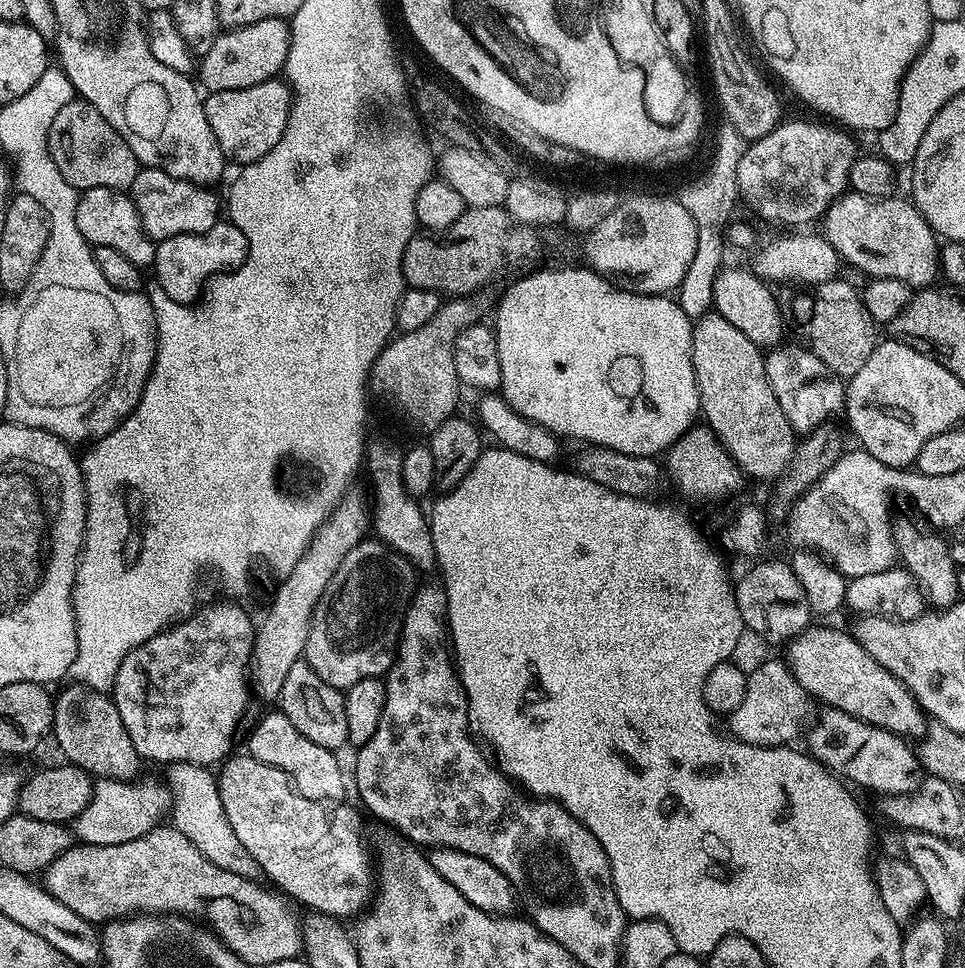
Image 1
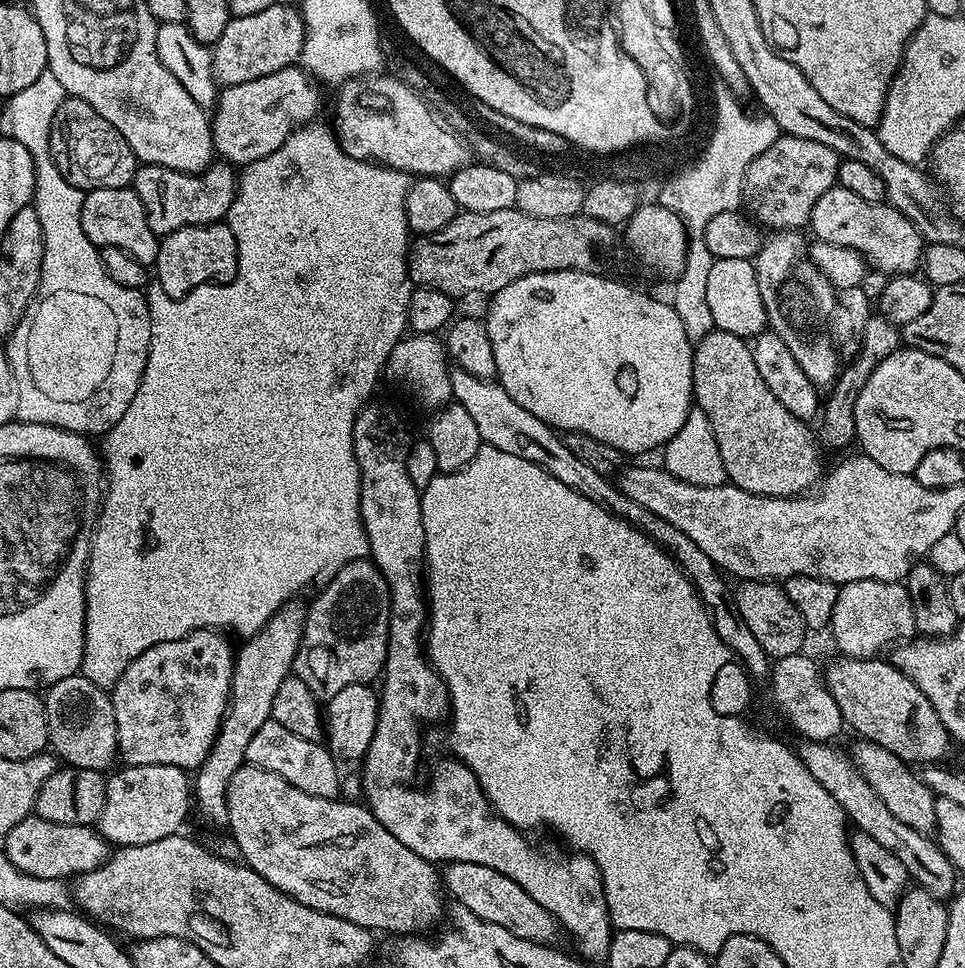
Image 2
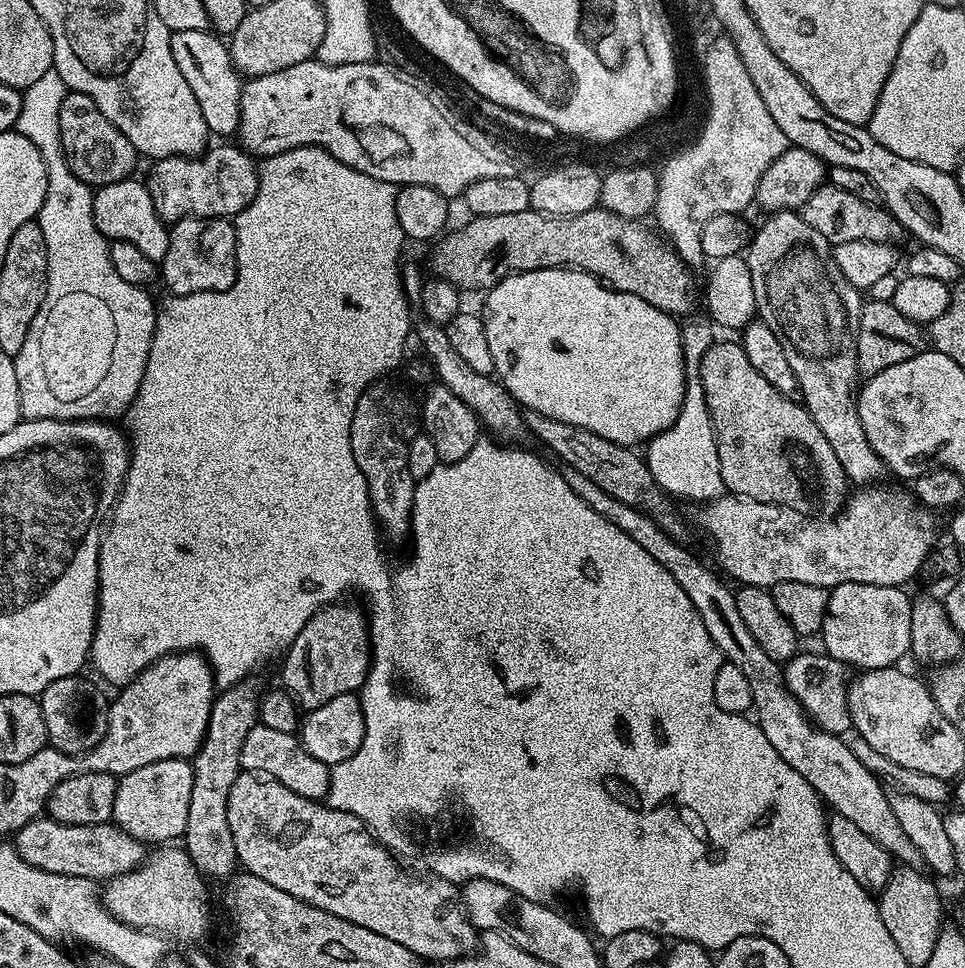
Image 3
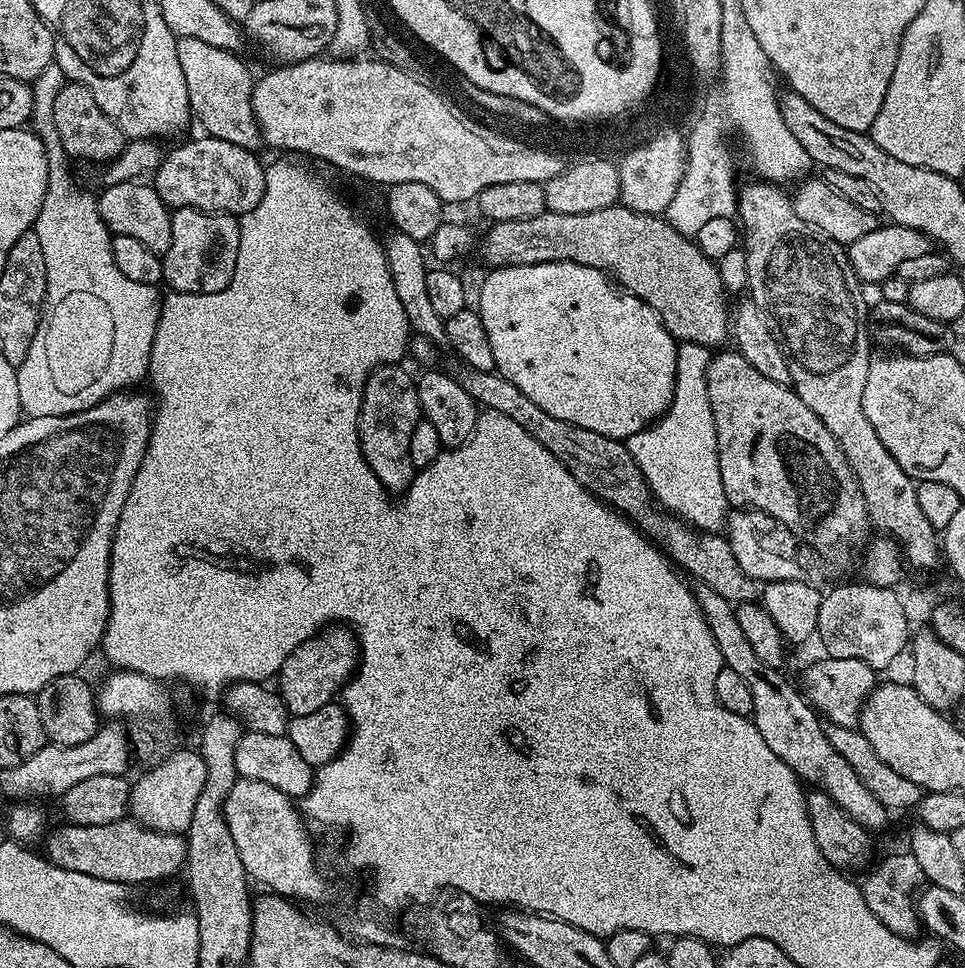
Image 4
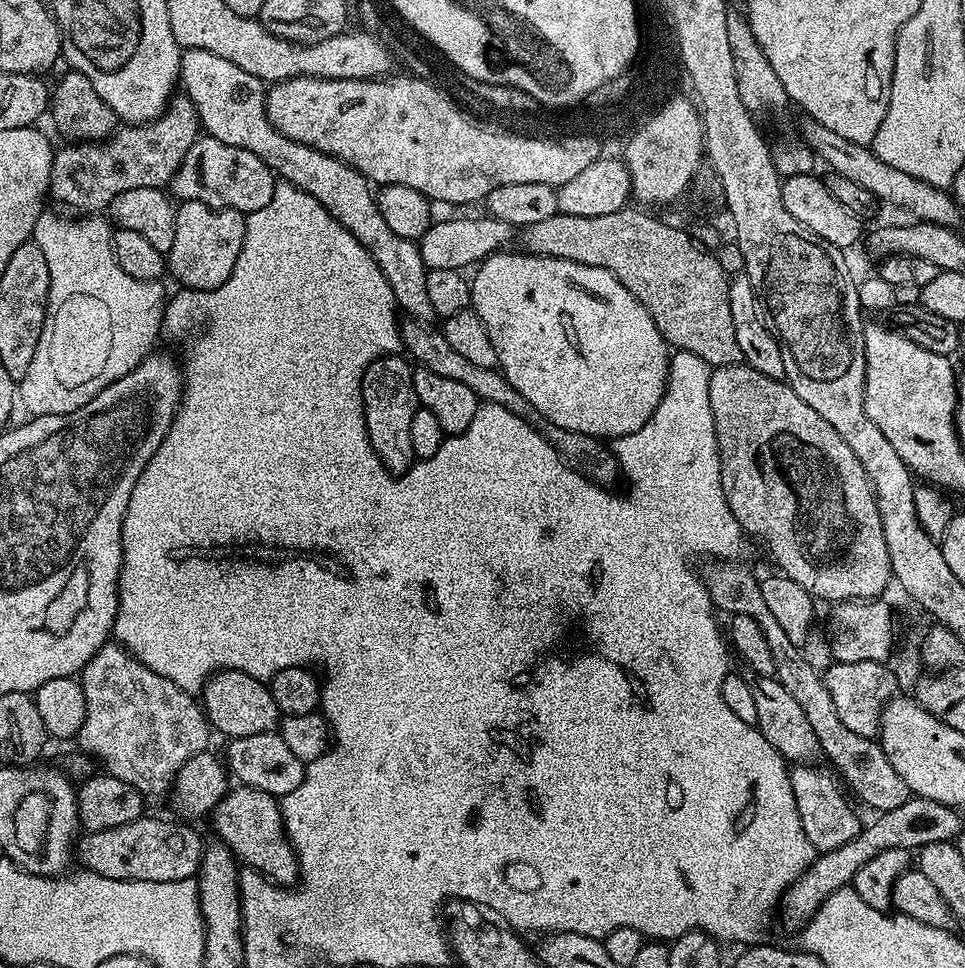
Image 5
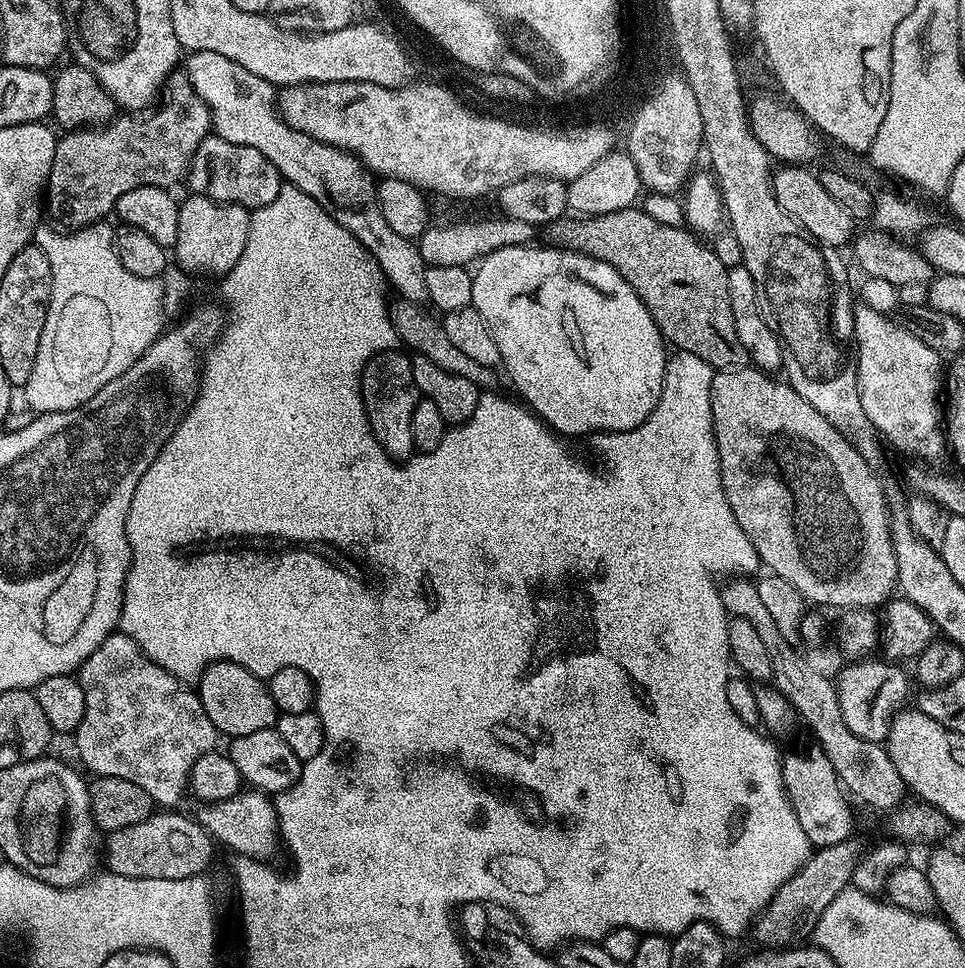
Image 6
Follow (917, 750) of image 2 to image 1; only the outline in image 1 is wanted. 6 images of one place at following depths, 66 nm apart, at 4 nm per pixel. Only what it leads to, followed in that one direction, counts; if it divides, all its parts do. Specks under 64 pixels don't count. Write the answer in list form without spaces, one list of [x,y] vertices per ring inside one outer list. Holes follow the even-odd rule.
[[[809,626],[801,636],[787,645],[787,663],[799,682],[817,701],[828,708],[850,714],[867,724],[878,726],[896,736],[923,737],[929,731],[930,720],[919,700],[897,676],[890,674],[856,641],[855,635],[836,628]]]

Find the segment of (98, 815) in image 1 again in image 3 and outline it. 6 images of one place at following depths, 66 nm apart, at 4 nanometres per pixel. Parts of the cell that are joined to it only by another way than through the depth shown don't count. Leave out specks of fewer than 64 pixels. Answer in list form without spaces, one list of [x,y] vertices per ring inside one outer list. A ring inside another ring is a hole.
[[[187,759],[155,760],[154,763],[117,779],[111,823],[126,834],[138,838],[145,846],[164,846],[169,842],[179,841],[186,830],[186,817],[190,814],[190,794],[193,791],[194,770]]]

